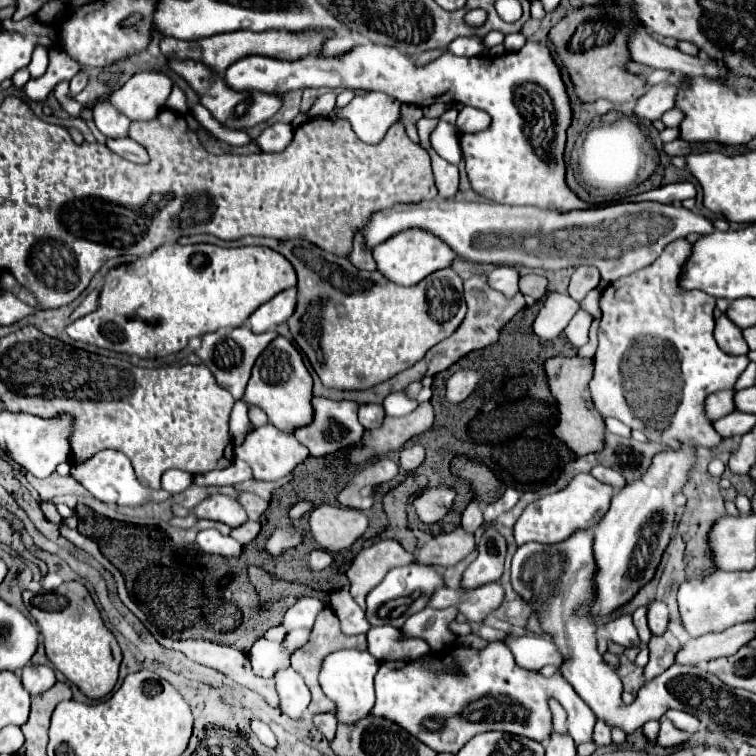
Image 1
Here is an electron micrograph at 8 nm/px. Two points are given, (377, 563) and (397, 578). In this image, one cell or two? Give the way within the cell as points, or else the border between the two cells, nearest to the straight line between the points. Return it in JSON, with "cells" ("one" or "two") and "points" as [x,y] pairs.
{"cells":"two","points":[[364,609],[366,608],[366,597],[369,595],[369,592],[383,581],[389,570],[408,566],[415,562]]}

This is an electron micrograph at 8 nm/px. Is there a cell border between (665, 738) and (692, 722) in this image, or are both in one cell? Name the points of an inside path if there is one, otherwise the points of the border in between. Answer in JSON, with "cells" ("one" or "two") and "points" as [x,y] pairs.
{"cells":"two","points":[[664,718],[670,720],[670,722],[672,722],[672,724],[674,724],[674,726],[678,728],[678,730],[688,732],[692,737]]}

